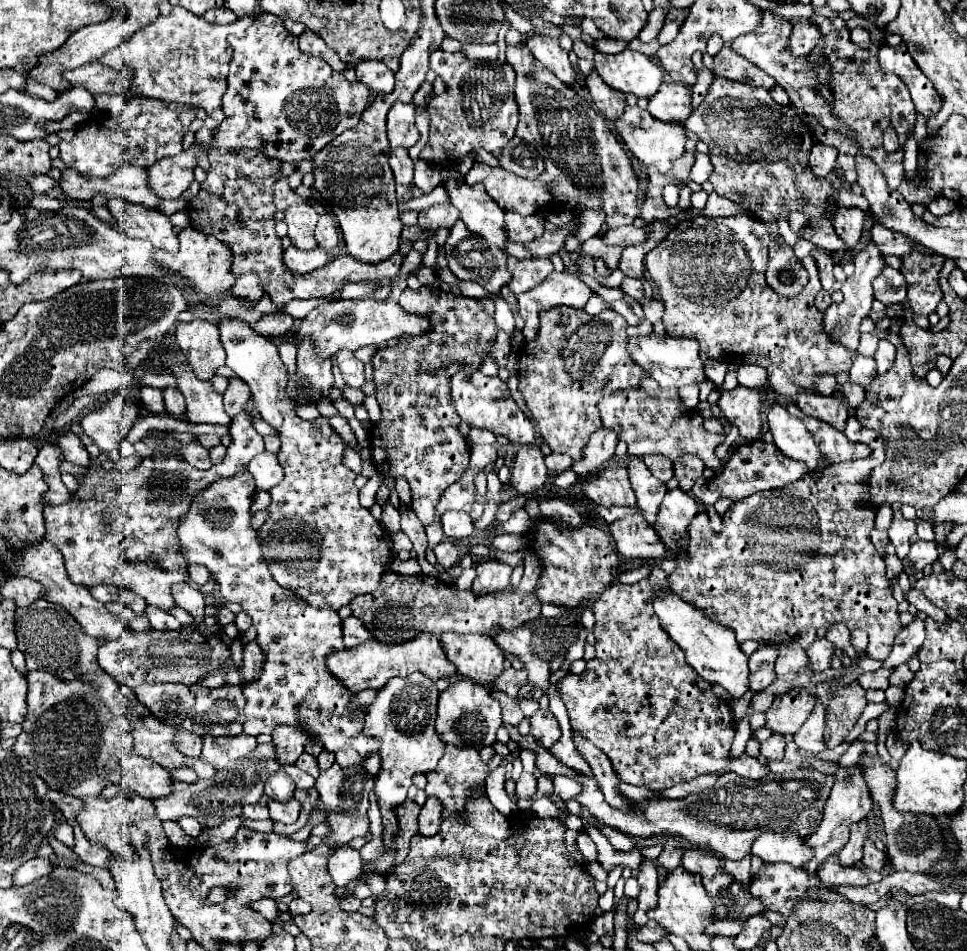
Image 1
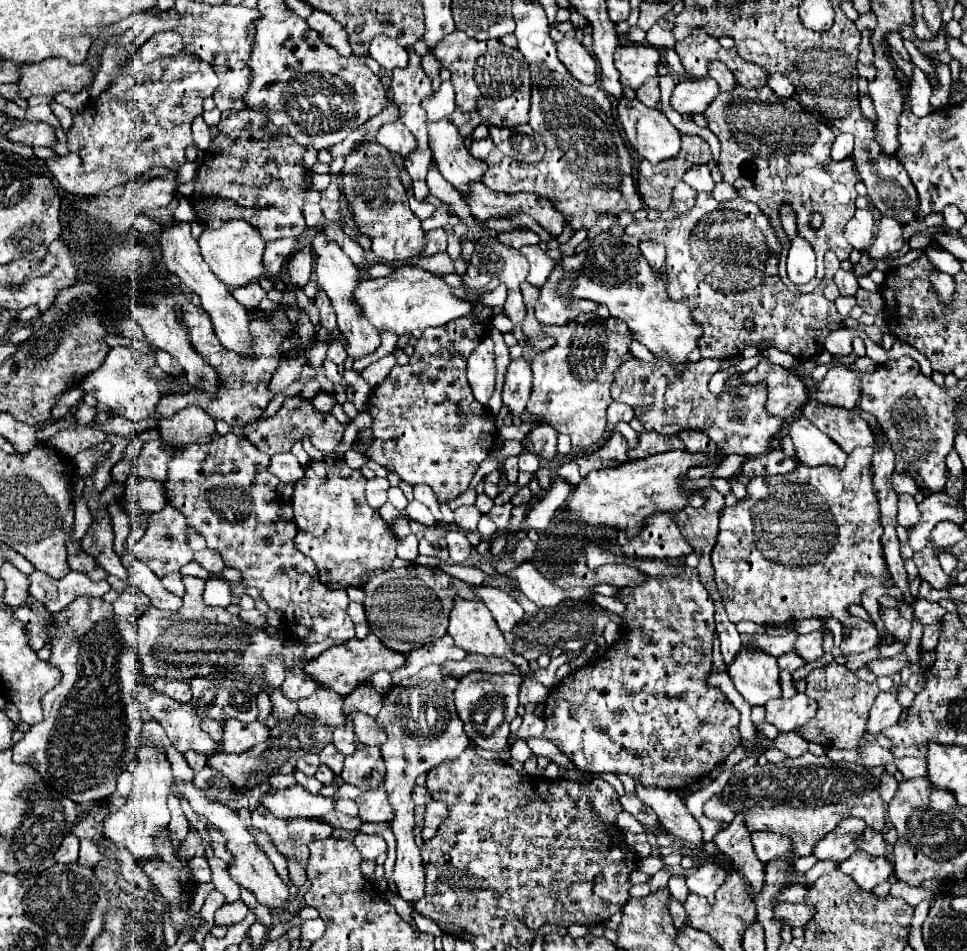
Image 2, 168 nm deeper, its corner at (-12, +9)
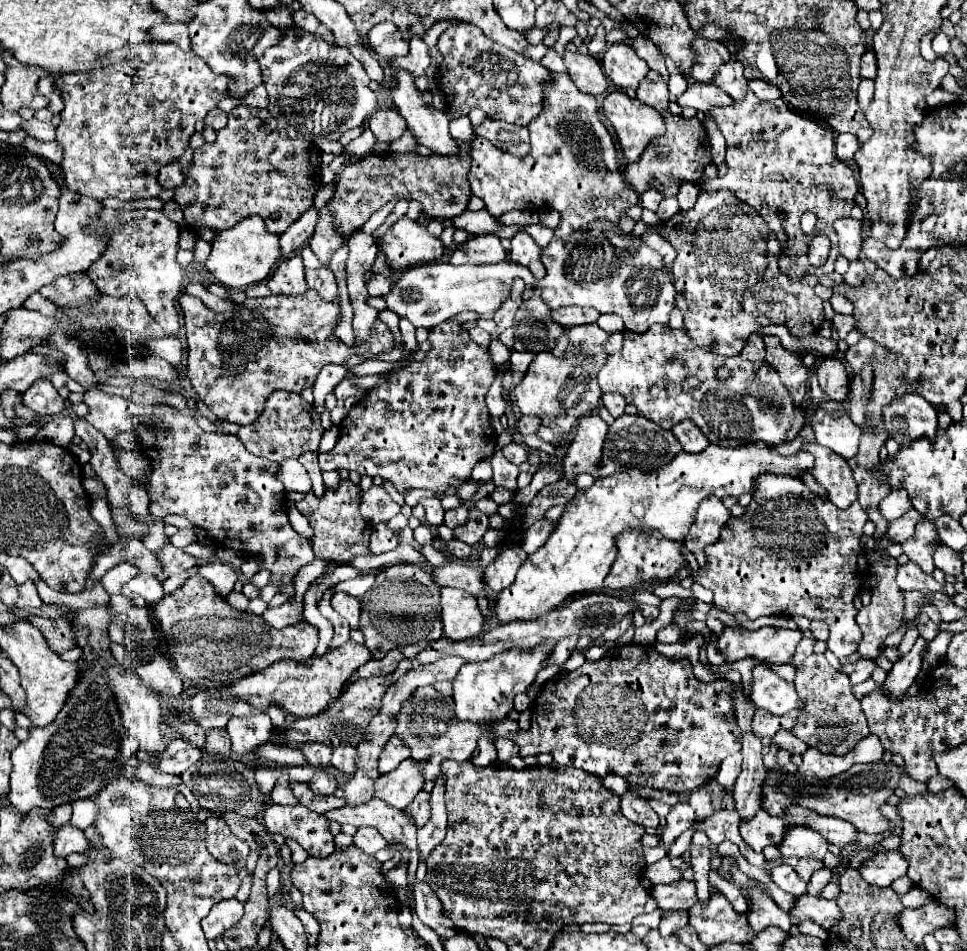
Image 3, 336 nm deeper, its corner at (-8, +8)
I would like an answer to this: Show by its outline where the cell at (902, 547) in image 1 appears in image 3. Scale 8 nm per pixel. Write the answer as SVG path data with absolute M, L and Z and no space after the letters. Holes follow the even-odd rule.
M903 488L891 490L889 496L885 496L885 498L881 500L881 504L879 504L881 514L883 514L889 522L901 518L901 516L907 514L907 510L911 510L911 508L913 508L913 506L911 506L911 500L909 500L909 496L907 496L907 492L905 492Z

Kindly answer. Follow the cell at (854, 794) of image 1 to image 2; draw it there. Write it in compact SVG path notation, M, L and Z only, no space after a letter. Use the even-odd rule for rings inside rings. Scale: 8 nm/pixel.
M893 685L889 691L881 691L875 699L875 705L871 709L871 715L869 715L869 723L867 723L867 731L869 735L863 739L861 747L867 743L867 741L873 741L875 735L879 731L883 731L885 727L891 727L899 721L901 713L903 713L903 707L897 703L897 685Z

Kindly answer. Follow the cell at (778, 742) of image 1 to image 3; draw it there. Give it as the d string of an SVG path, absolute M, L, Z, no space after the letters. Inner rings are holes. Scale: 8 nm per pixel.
M781 730L779 734L775 734L773 740L775 740L775 744L777 744L781 750L785 750L785 752L789 752L789 754L803 754L803 752L807 750L807 746L805 746L797 736L793 736L793 734L787 732L787 730Z

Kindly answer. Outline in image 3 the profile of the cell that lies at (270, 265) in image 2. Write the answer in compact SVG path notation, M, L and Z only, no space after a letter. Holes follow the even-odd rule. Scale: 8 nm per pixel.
M311 208L311 210L307 210L307 214L303 214L303 218L299 218L299 222L293 222L287 228L287 232L281 234L279 246L281 246L281 254L283 256L293 254L295 250L299 250L303 244L309 242L311 234L315 230L317 218L319 218L319 212L315 208Z

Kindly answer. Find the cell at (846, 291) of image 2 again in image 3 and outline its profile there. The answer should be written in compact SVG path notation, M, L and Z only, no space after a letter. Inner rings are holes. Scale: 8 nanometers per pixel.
M833 294L829 302L833 304L833 308L835 308L835 312L837 312L837 314L851 314L851 312L853 312L851 302L849 302L843 294Z

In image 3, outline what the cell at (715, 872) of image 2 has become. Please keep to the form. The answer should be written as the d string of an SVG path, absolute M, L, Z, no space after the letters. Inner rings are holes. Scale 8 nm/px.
M677 880L665 886L653 886L653 898L659 908L691 908L699 898L695 894L695 880Z

